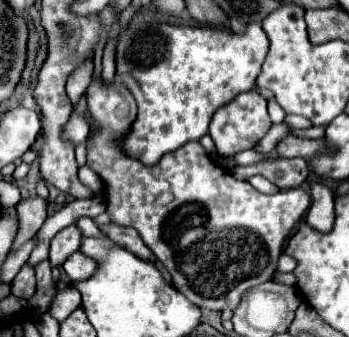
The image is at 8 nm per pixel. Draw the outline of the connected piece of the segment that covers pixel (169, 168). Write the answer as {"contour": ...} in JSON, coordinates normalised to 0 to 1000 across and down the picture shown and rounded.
{"contour":[[[269,220],[258,255],[241,273],[252,332],[269,350],[269,398],[258,398],[246,415],[246,463],[252,493],[304,540],[304,629],[327,665],[395,682],[413,724],[493,813],[499,855],[539,878],[550,902],[596,920],[670,920],[688,896],[688,878],[711,855],[779,825],[819,706],[854,677],[888,611],[888,576],[865,558],[802,564],[779,582],[751,576],[728,564],[716,540],[676,534],[653,504],[625,493],[585,451],[573,421],[539,421],[510,445],[481,451],[441,493],[418,493],[401,475],[372,469],[361,451],[350,451],[350,409],[367,398],[378,362],[390,356],[390,297],[372,273],[350,267],[355,255],[344,237],[298,255],[292,226]]]}

